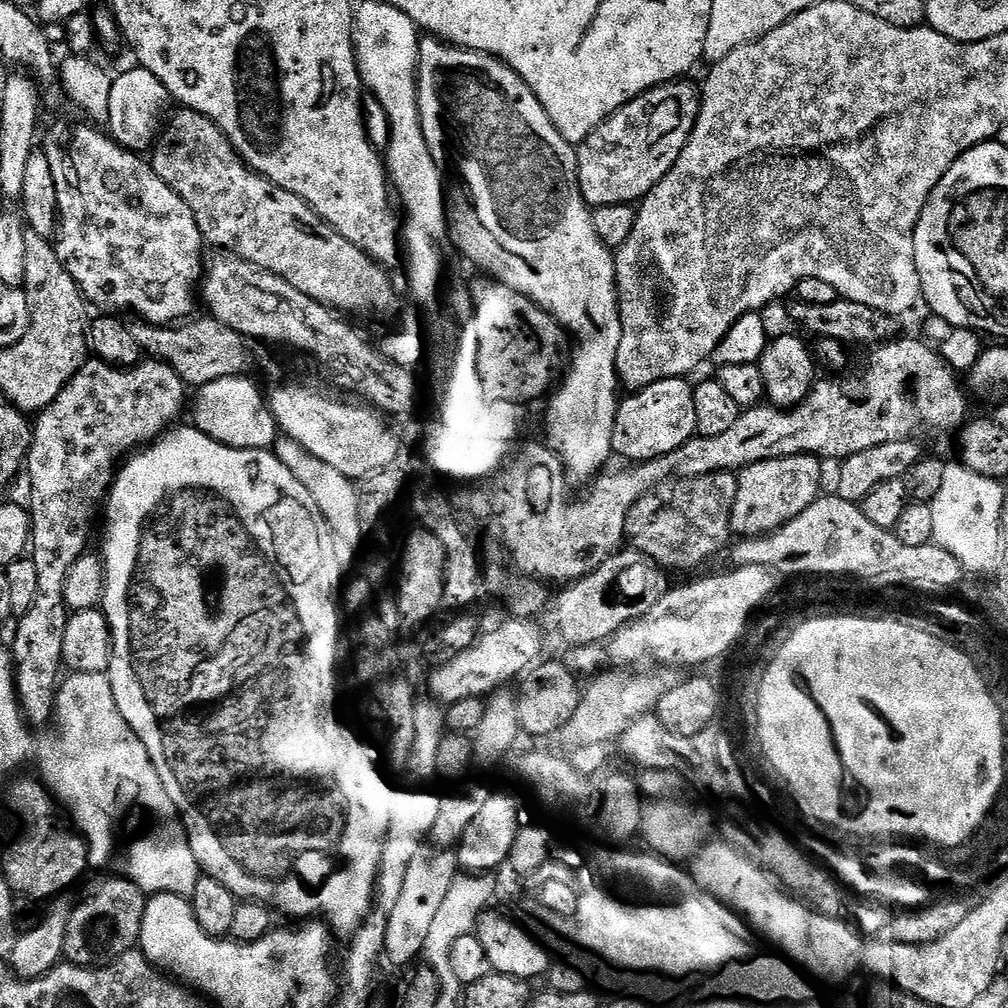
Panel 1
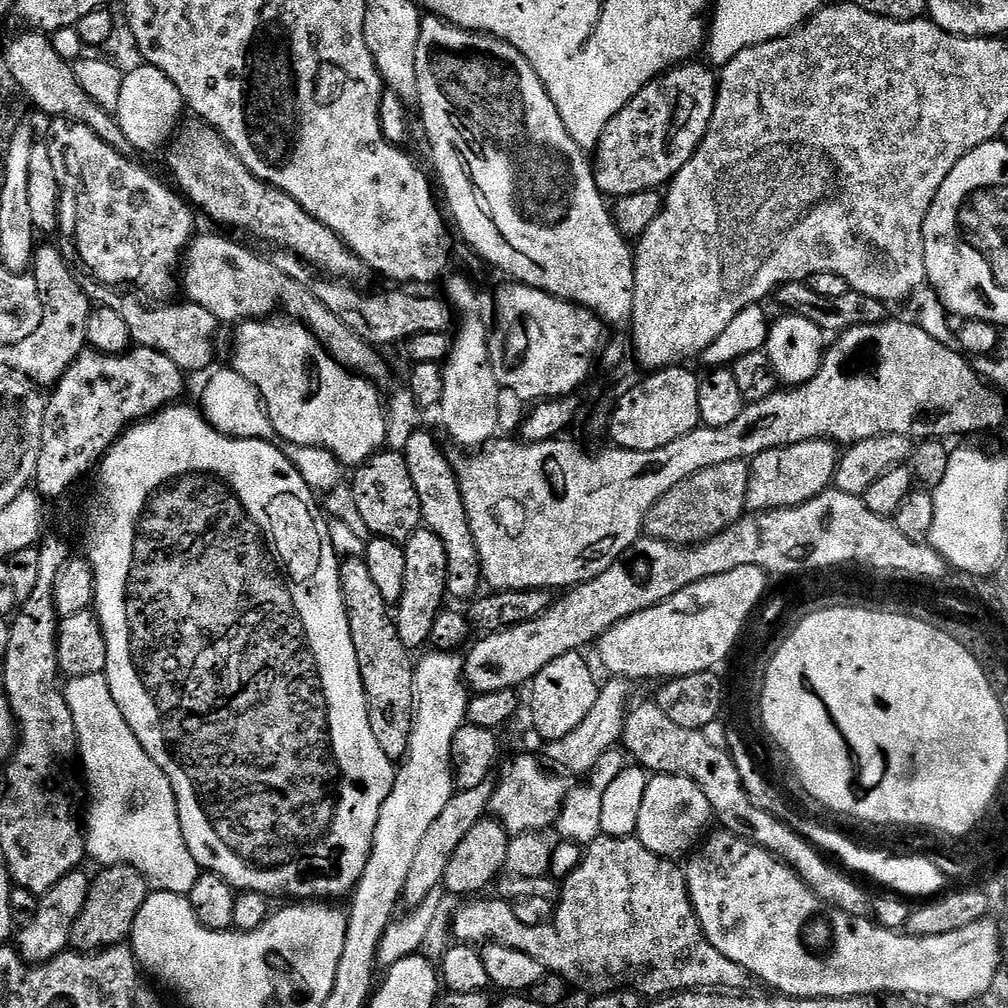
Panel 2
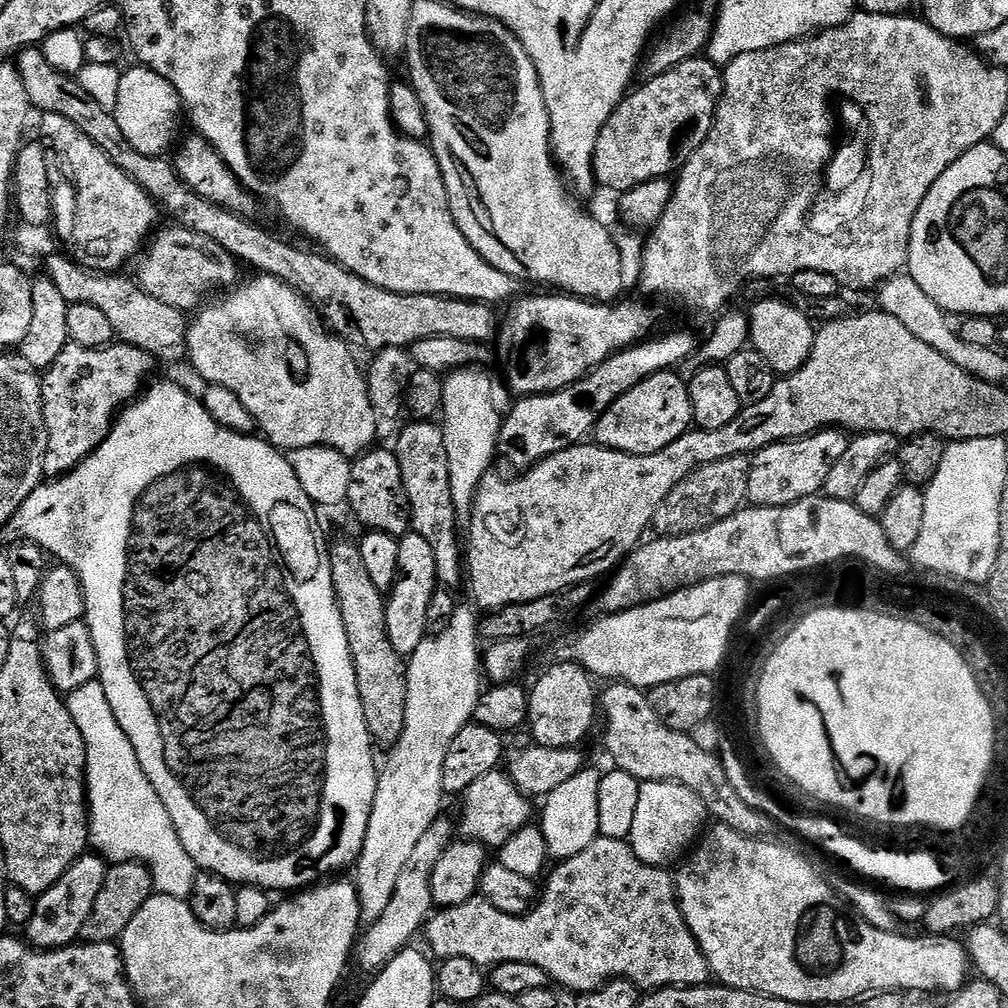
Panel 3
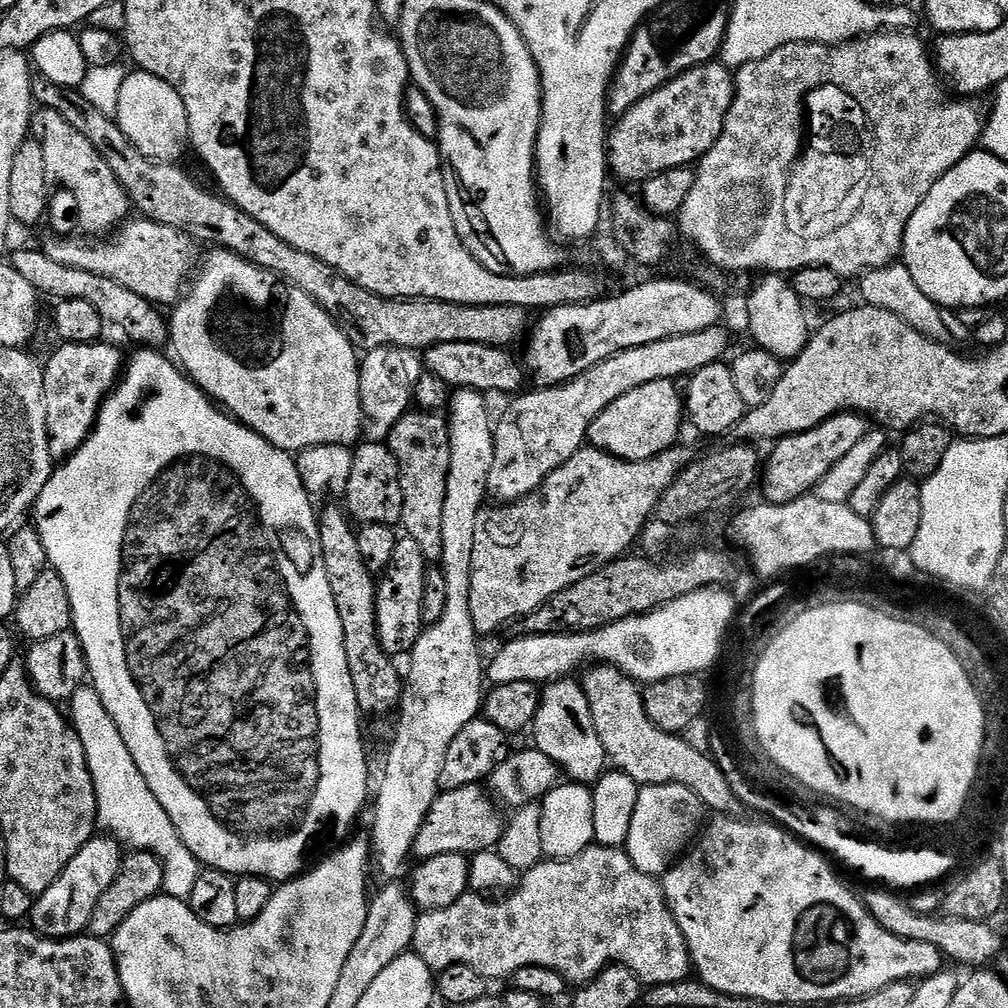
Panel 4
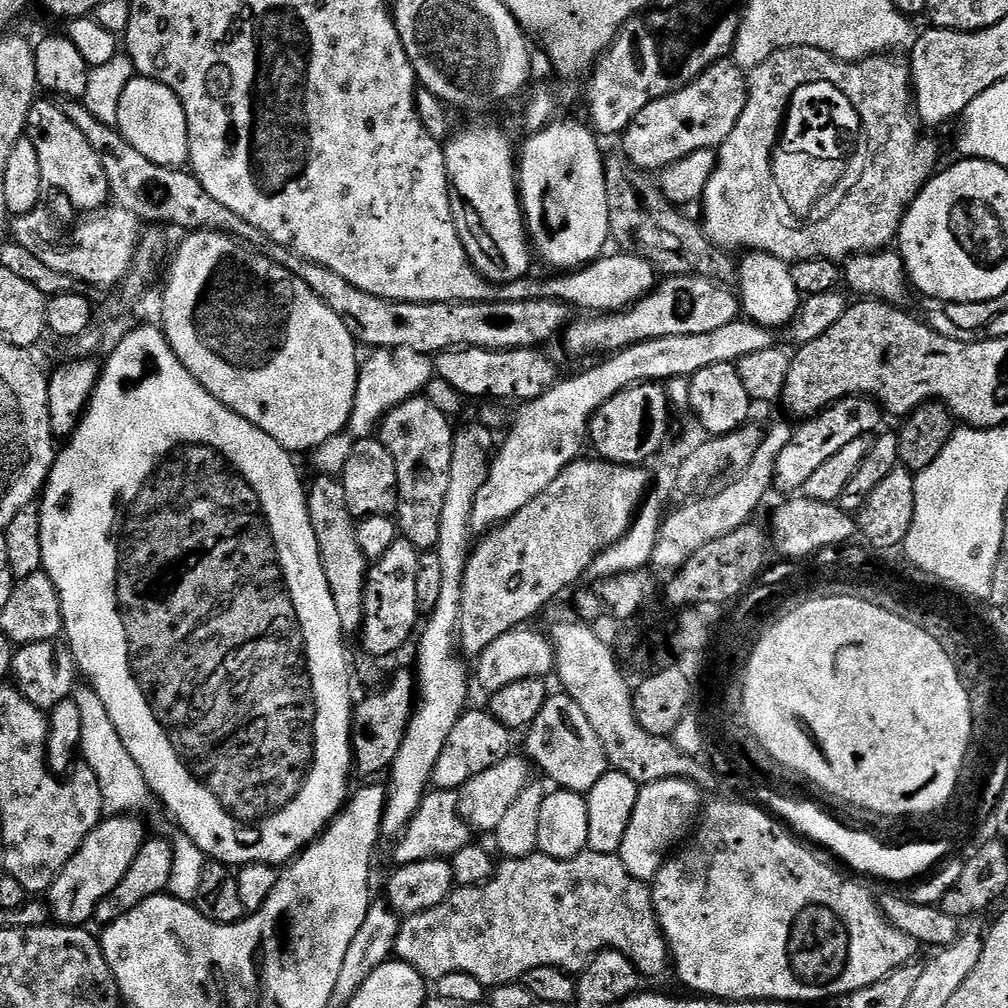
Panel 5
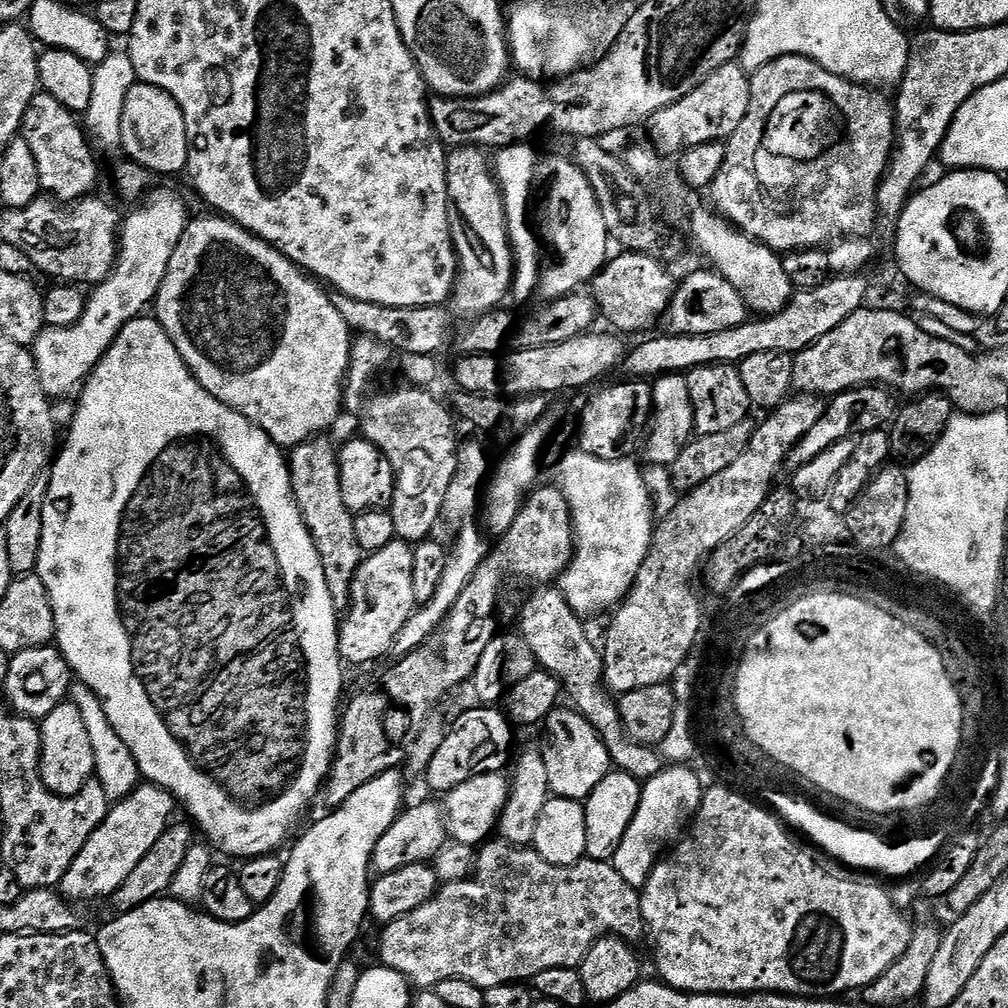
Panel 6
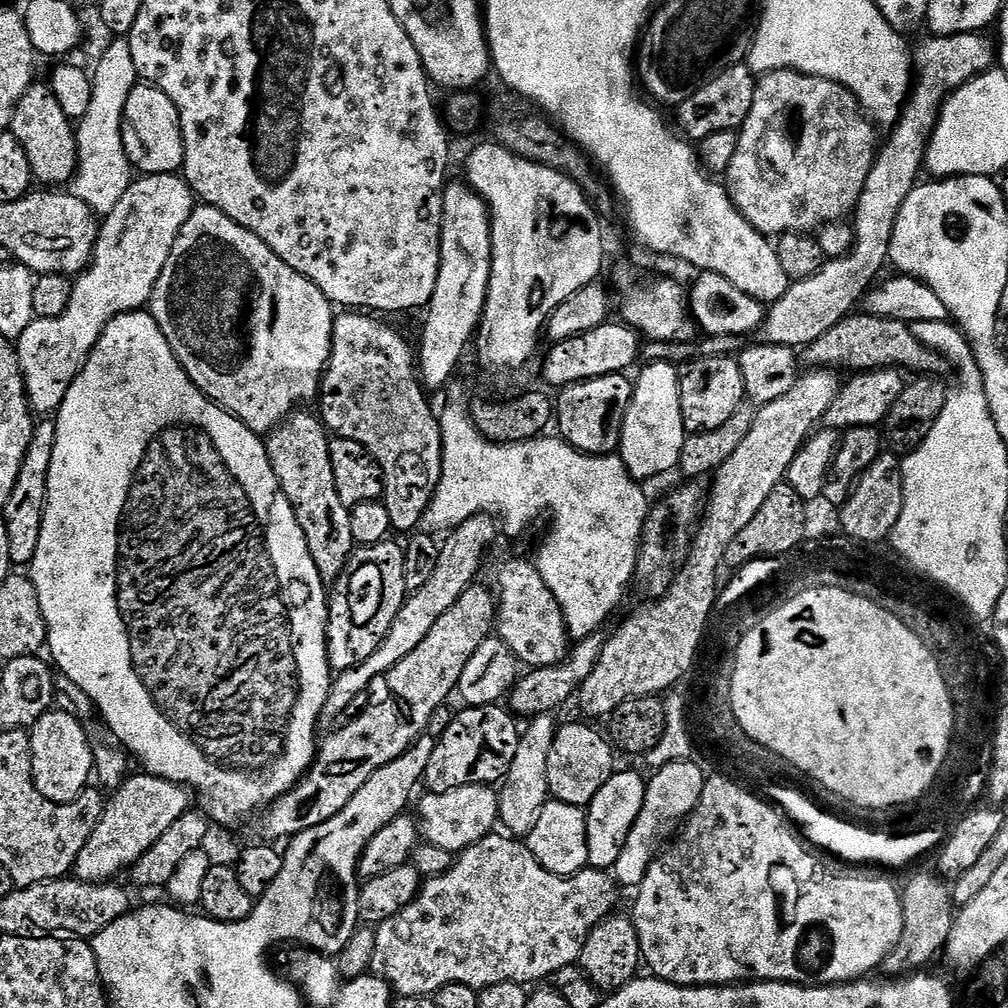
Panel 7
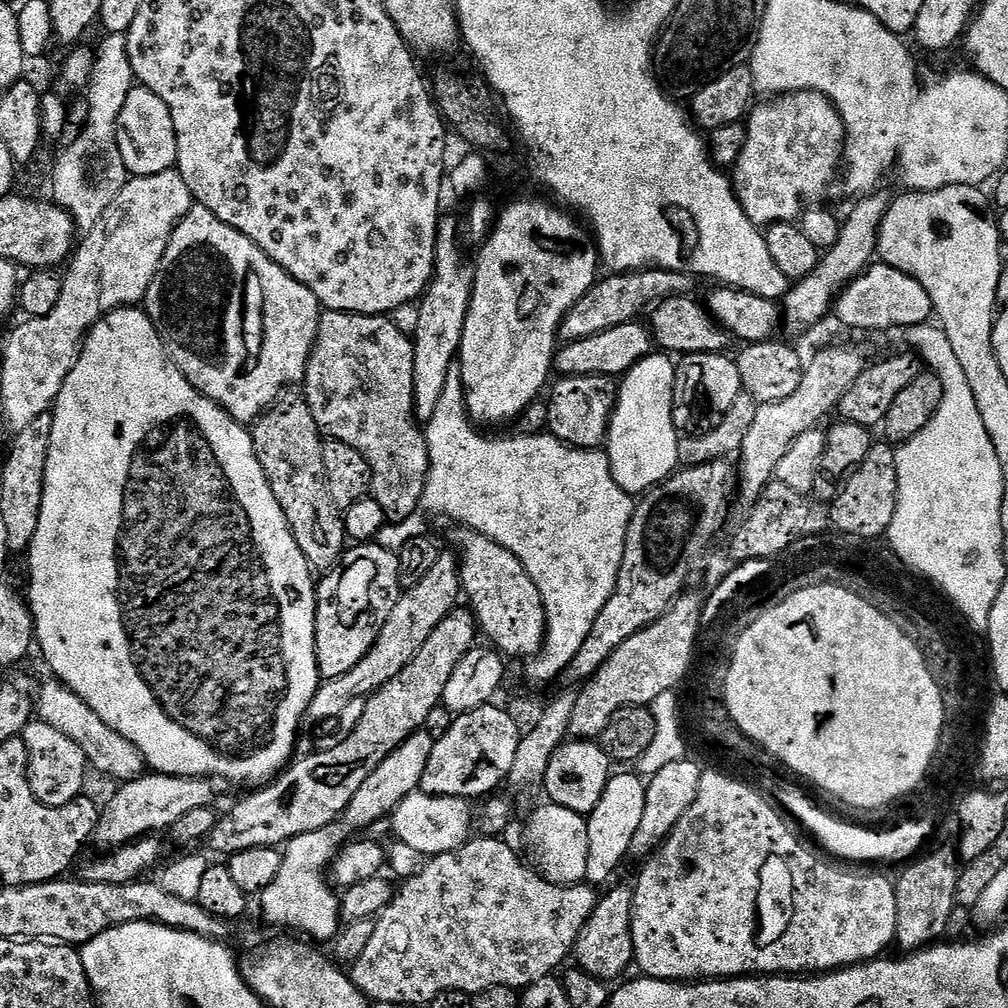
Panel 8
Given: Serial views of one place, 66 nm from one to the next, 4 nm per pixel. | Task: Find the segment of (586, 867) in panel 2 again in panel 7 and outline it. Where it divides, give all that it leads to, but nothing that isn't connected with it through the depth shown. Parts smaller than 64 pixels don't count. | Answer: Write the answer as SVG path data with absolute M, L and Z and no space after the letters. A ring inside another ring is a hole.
M493 834L474 842L474 846L465 848L463 852L455 857L453 864L441 876L427 877L421 883L420 892L412 901L410 906L398 910L394 918L382 922L375 929L376 941L374 942L374 954L371 965L371 975L378 976L388 981L393 993L397 997L402 996L432 996L442 986L447 984L465 984L477 990L486 986L494 986L494 982L518 982L525 986L532 986L535 980L547 981L562 966L570 966L579 961L582 950L586 946L586 938L590 938L592 931L600 923L617 911L616 903L622 895L615 879L607 871L584 867L573 876L559 876L551 873L540 865L531 853L527 843L523 839L513 838L508 834Z

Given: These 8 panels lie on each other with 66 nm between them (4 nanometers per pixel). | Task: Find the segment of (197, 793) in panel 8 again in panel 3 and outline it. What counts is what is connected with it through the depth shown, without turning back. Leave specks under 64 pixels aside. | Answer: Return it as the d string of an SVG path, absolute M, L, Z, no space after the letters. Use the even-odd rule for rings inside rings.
M92 855L81 856L66 874L62 874L62 878L58 878L58 882L54 882L54 886L50 886L50 890L35 897L34 918L30 918L26 926L26 940L32 947L41 950L66 948L80 940L82 926L86 918L90 918L90 910L94 910L98 890L102 890L102 882L109 870L109 865L103 864L99 855Z

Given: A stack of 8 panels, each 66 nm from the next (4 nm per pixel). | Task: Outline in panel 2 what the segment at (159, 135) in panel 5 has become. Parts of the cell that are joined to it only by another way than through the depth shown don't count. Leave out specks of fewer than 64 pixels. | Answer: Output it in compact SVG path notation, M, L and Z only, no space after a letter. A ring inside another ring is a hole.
M141 63L139 67L133 72L124 72L122 94L118 94L114 115L118 126L122 126L122 134L126 134L126 142L130 142L133 150L137 153L156 152L161 147L161 151L176 135L182 123L180 115L186 112L186 105L178 86L174 86L174 82L170 82L162 70L146 63Z

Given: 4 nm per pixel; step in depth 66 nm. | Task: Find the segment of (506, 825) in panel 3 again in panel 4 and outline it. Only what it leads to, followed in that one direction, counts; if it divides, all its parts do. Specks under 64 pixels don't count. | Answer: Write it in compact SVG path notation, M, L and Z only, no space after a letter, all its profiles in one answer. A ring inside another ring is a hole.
M471 784L461 788L450 788L437 795L436 800L430 806L430 812L426 814L426 822L422 822L422 826L414 838L412 856L417 861L429 860L438 854L458 854L471 858L477 852L490 851L499 845L506 820L503 815L500 817L499 810L501 811L501 809L498 807L497 801L485 789L485 793L482 789L480 784Z

